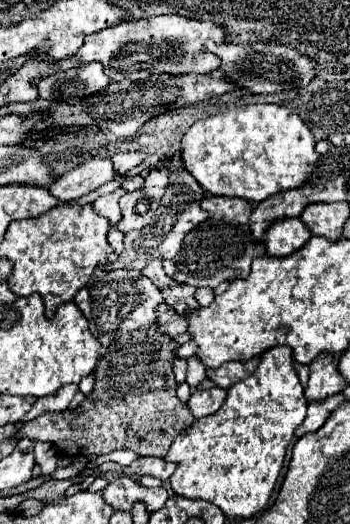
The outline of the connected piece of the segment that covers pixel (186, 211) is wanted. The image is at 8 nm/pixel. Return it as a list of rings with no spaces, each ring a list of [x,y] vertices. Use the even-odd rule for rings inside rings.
[[[185,169],[171,171],[169,173],[169,185],[165,187],[165,193],[163,193],[163,201],[157,207],[151,223],[147,227],[143,227],[141,231],[133,231],[131,235],[127,235],[123,253],[119,255],[117,261],[107,263],[105,269],[113,271],[113,269],[119,269],[119,267],[125,267],[125,269],[141,271],[147,265],[149,259],[155,259],[155,257],[157,259],[173,259],[179,253],[185,235],[191,229],[195,229],[199,223],[203,223],[203,219],[209,217],[209,213],[201,209],[201,199],[205,195],[207,193],[203,191],[203,187],[199,183],[195,183],[191,173],[187,173]]]

